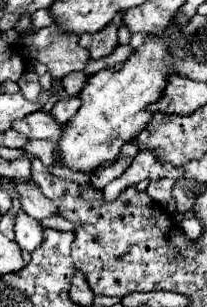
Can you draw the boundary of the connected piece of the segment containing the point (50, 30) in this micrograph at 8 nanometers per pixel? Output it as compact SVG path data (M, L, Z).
M50 24L46 28L40 28L40 32L20 40L20 48L24 52L24 56L30 56L30 58L36 58L40 60L42 64L48 66L48 72L52 74L54 80L62 80L66 74L70 72L82 72L86 68L86 64L90 62L90 54L86 48L80 48L76 44L76 40L72 40L74 34L70 32L64 32L58 24Z

